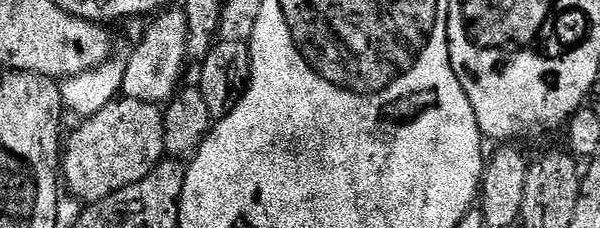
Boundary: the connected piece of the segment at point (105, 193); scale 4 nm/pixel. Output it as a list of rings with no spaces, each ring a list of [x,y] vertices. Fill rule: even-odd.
[[[116,99],[93,117],[84,118],[73,137],[73,146],[68,146],[63,157],[63,173],[69,176],[69,185],[85,203],[106,201],[107,198],[144,179],[153,168],[160,165],[166,156],[165,115],[160,104],[152,101]]]

